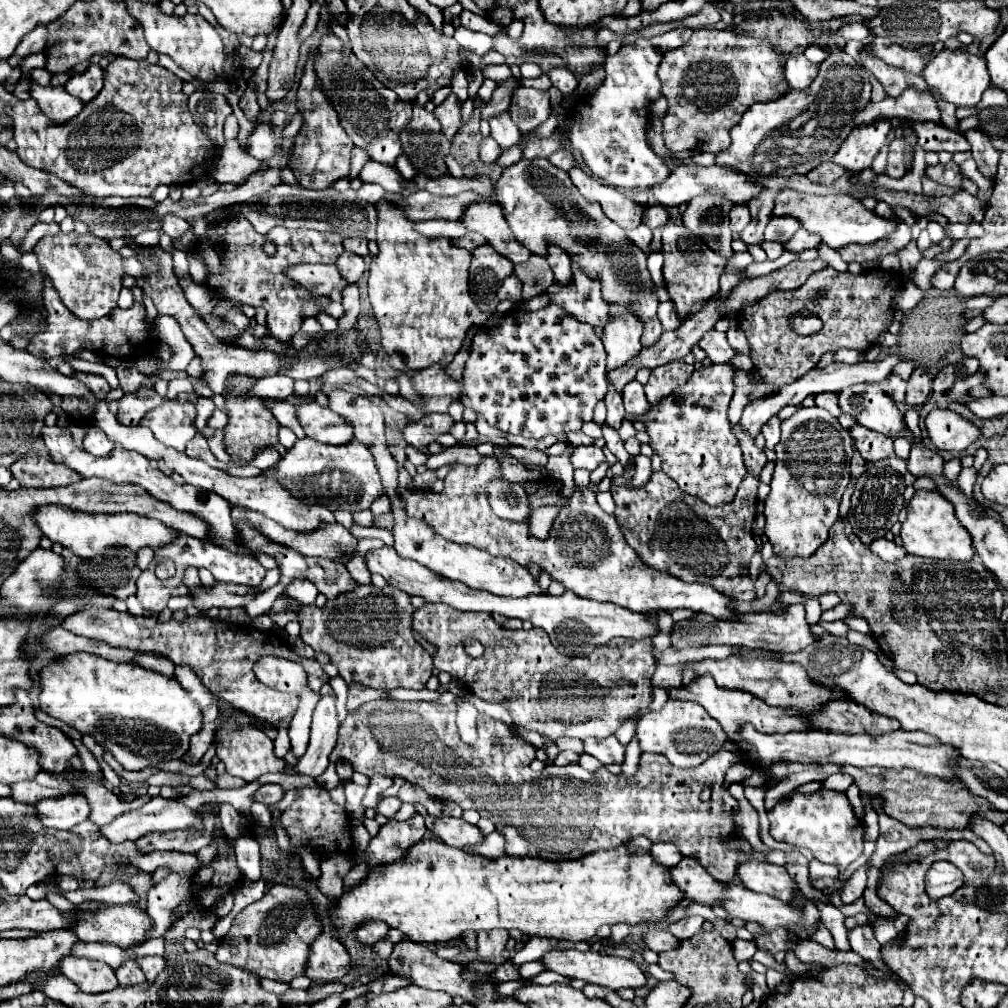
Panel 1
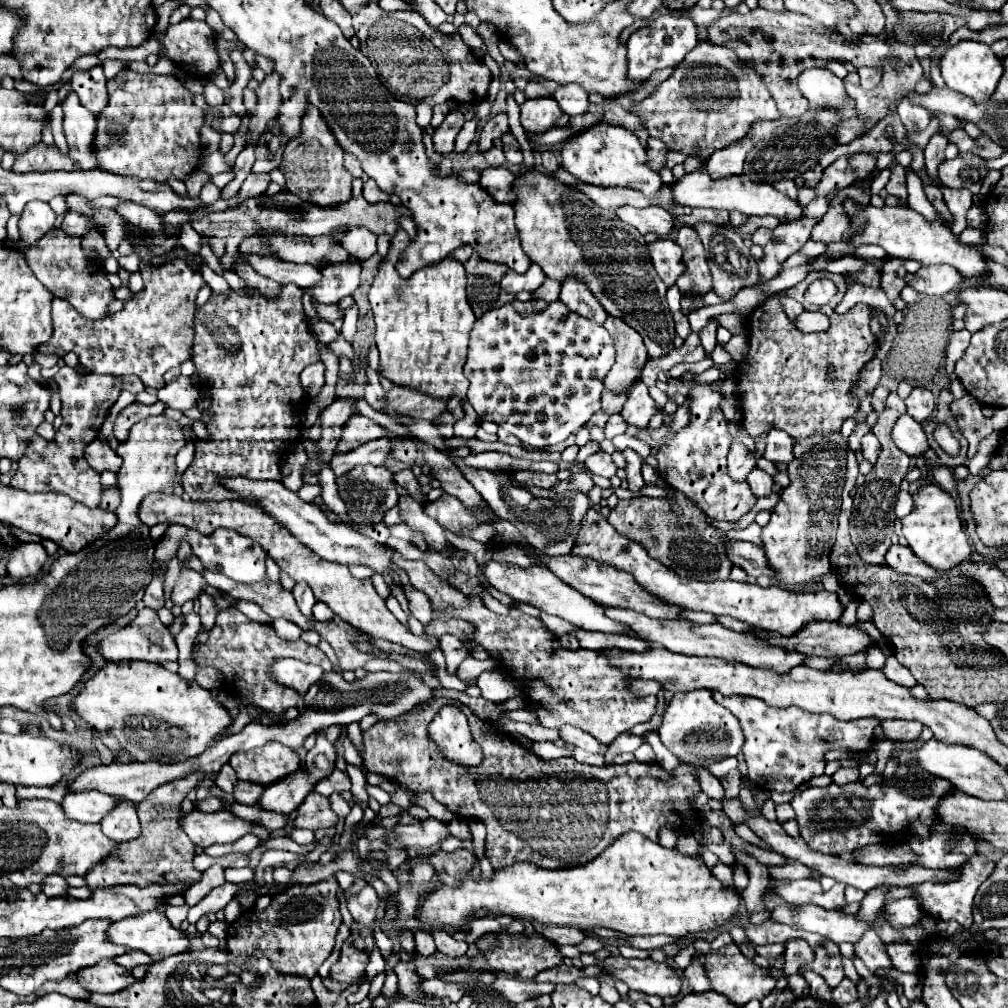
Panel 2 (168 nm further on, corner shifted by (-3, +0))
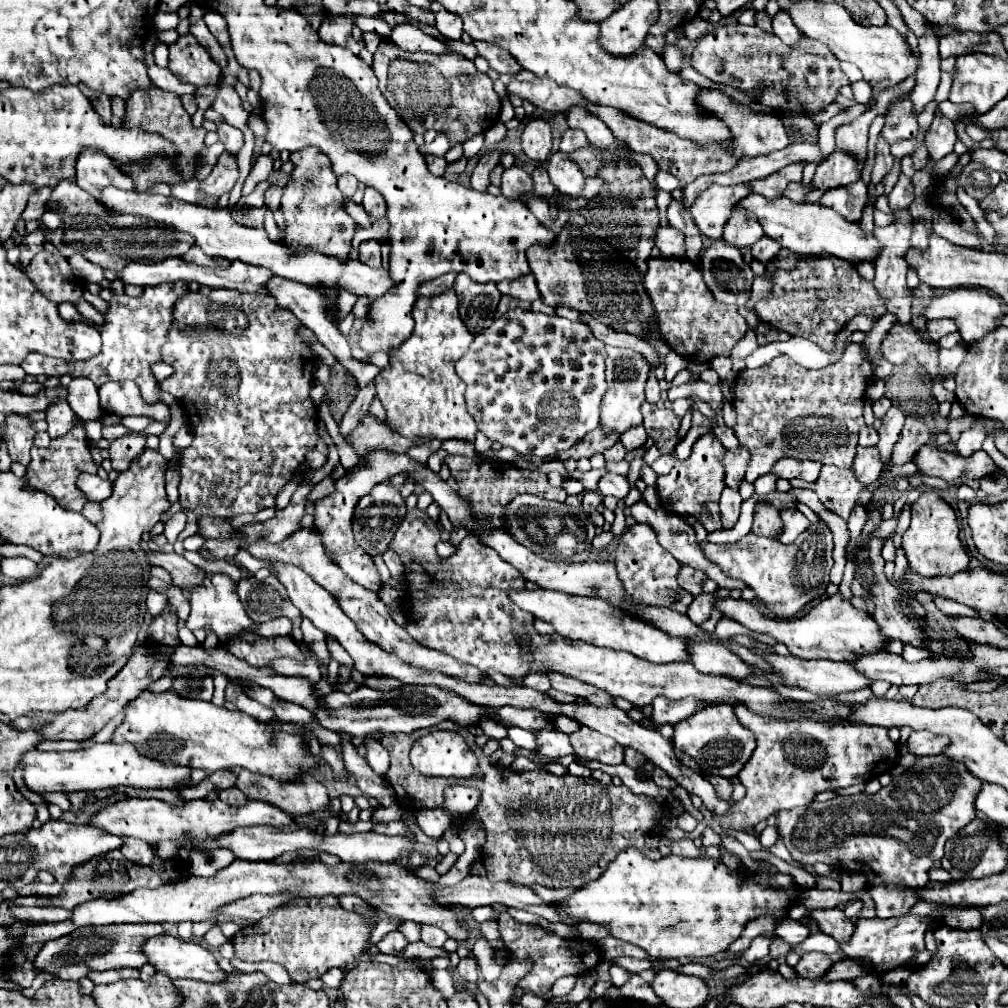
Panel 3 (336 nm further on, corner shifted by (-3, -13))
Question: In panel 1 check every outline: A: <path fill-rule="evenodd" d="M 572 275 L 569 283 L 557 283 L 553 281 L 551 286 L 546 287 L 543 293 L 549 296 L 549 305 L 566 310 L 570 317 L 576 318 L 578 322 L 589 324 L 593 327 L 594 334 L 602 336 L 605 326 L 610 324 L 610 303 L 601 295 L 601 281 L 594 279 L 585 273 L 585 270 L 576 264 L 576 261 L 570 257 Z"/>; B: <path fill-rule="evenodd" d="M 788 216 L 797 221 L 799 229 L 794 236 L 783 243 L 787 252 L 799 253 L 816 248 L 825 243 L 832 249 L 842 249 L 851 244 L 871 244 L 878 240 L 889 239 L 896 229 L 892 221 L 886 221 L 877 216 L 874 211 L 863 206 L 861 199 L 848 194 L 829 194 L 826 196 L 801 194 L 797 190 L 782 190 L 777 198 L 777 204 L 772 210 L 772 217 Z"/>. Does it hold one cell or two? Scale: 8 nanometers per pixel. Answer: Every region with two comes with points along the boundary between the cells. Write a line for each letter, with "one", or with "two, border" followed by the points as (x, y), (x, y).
A: one
B: two, border (799, 228), (815, 233), (821, 242)

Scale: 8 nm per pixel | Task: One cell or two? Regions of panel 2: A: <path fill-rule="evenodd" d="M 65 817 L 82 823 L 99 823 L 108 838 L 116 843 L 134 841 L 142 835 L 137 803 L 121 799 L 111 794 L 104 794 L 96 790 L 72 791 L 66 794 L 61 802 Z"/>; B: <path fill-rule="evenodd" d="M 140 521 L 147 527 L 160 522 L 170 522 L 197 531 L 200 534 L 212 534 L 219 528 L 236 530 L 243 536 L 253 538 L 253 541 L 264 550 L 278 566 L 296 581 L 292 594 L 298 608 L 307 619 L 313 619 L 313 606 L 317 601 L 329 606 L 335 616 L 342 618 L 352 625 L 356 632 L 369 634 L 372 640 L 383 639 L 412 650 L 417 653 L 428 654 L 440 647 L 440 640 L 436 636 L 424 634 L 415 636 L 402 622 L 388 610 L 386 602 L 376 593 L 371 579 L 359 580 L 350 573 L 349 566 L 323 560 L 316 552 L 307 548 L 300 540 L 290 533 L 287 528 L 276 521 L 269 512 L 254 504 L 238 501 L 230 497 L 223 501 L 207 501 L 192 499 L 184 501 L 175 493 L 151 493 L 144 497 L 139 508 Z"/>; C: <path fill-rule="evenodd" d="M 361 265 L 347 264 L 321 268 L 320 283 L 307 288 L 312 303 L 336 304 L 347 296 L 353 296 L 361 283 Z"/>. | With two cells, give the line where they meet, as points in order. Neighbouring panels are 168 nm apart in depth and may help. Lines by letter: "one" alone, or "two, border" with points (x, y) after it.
A: two, border (122, 800), (110, 811), (99, 823)
B: two, border (296, 582), (302, 580), (317, 600)
C: one

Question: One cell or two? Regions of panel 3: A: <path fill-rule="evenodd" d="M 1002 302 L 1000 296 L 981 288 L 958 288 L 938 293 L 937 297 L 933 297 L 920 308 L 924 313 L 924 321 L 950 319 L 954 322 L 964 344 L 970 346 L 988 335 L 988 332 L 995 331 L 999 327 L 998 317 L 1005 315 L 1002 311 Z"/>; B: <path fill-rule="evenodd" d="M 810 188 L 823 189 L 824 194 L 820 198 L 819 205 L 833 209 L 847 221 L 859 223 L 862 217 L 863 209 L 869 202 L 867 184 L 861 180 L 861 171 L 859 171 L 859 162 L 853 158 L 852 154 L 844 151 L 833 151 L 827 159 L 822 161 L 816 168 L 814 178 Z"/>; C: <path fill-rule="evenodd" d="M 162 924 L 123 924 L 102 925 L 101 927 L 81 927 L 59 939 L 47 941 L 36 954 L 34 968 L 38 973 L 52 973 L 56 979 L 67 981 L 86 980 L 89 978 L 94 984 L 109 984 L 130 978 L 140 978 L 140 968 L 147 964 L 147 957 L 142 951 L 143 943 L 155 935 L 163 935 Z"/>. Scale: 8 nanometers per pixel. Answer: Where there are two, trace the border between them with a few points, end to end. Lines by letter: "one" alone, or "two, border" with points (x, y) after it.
A: one
B: two, border (860, 180), (842, 185), (825, 190)
C: two, border (139, 970), (132, 967), (112, 968), (93, 971), (89, 977)

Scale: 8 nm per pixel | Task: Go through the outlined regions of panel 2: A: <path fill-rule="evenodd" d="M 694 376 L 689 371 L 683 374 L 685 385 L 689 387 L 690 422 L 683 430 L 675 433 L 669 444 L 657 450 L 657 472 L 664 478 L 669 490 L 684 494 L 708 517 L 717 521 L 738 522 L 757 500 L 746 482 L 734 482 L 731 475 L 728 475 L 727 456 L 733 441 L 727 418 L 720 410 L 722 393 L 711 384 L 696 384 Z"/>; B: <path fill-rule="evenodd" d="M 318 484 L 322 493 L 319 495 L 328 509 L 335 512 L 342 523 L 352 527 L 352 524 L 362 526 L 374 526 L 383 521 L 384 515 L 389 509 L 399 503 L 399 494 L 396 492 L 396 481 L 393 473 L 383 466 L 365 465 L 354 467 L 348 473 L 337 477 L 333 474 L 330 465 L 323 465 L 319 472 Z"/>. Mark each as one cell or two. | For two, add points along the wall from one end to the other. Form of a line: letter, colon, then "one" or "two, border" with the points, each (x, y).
A: one
B: two, border (337, 477), (335, 482), (339, 496), (345, 503), (347, 514), (354, 522)

